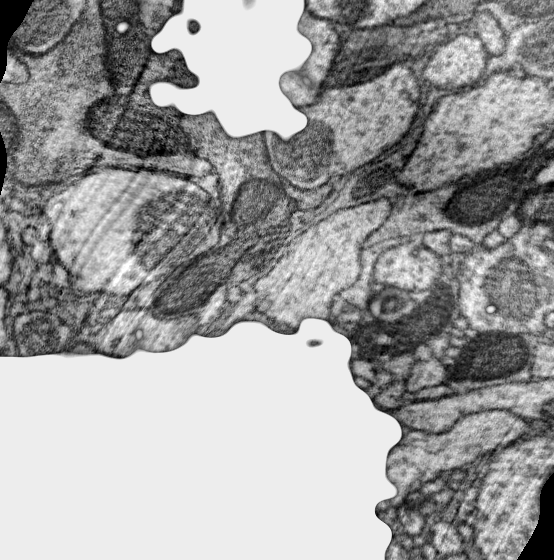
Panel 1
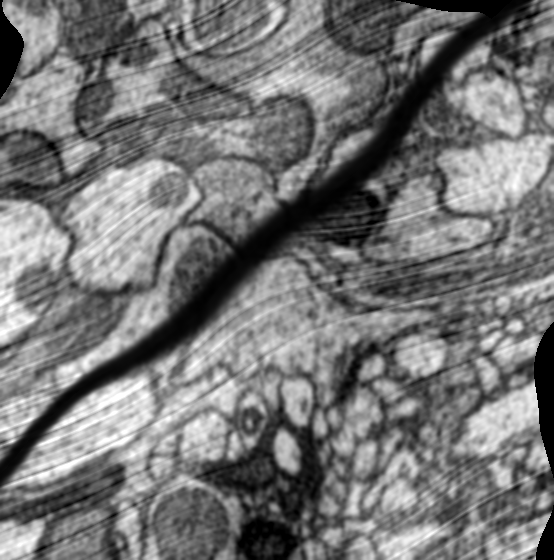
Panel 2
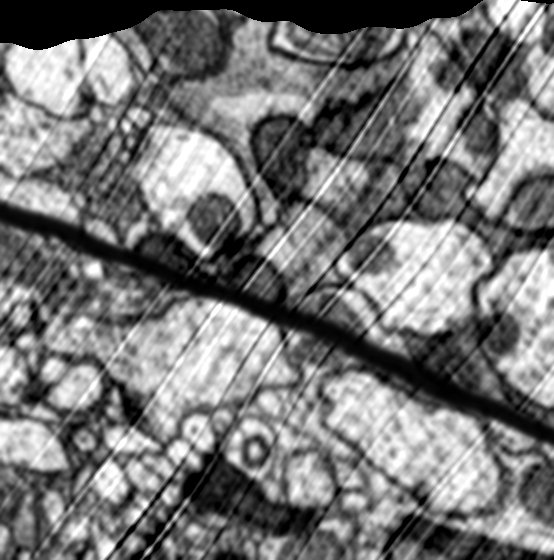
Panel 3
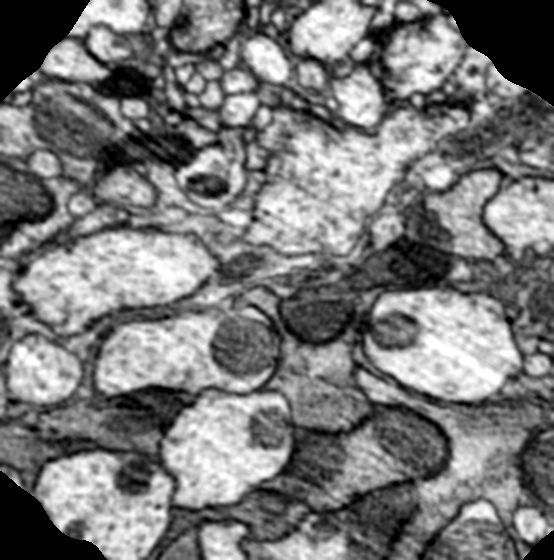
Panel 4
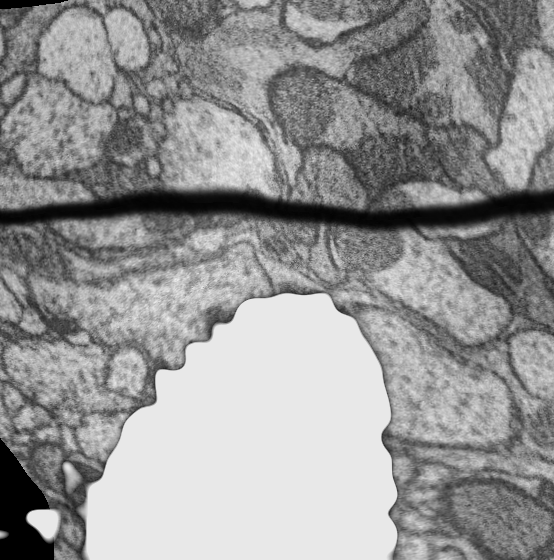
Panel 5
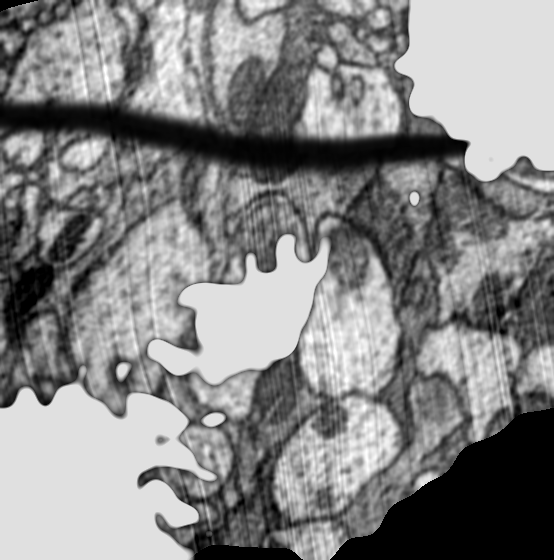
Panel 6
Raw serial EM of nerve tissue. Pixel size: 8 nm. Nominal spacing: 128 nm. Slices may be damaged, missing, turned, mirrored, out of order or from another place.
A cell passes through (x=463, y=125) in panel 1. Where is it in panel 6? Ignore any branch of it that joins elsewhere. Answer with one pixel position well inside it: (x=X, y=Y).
(x=134, y=302)

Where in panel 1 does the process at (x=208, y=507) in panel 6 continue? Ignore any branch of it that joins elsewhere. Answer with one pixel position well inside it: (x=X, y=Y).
(x=486, y=26)

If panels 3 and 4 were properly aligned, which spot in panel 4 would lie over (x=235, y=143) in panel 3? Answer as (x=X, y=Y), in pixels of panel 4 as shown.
(x=445, y=412)

